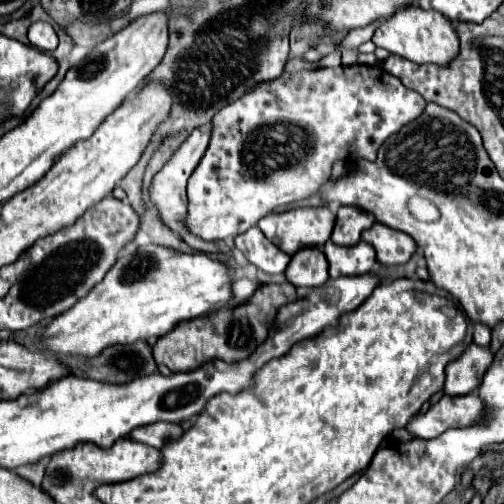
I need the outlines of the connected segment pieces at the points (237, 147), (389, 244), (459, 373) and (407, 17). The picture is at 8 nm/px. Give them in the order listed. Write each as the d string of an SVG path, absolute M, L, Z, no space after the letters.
M338 66L302 70L298 74L282 74L262 84L258 90L244 94L236 102L224 106L212 118L210 146L188 180L188 216L186 230L206 242L232 240L234 236L256 226L260 218L278 206L298 202L316 194L330 178L332 164L338 158L374 160L382 142L398 132L404 124L416 120L426 100L402 86L398 78L378 66Z
M376 222L372 228L364 230L362 240L374 246L376 258L384 266L396 266L396 264L406 264L414 252L416 252L416 242L398 230L392 230L380 222Z
M474 342L446 366L444 392L450 396L464 396L476 390L484 370L492 364L490 346L476 346Z
M410 6L410 10L400 10L396 16L388 18L386 24L376 28L372 42L386 48L390 54L398 54L416 64L448 64L458 54L458 36L452 22L444 14L436 10L422 10L420 6Z

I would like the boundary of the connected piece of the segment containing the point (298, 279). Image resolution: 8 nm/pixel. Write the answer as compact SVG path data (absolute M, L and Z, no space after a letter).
M302 248L292 256L284 274L296 288L316 288L328 280L328 260L320 248Z

